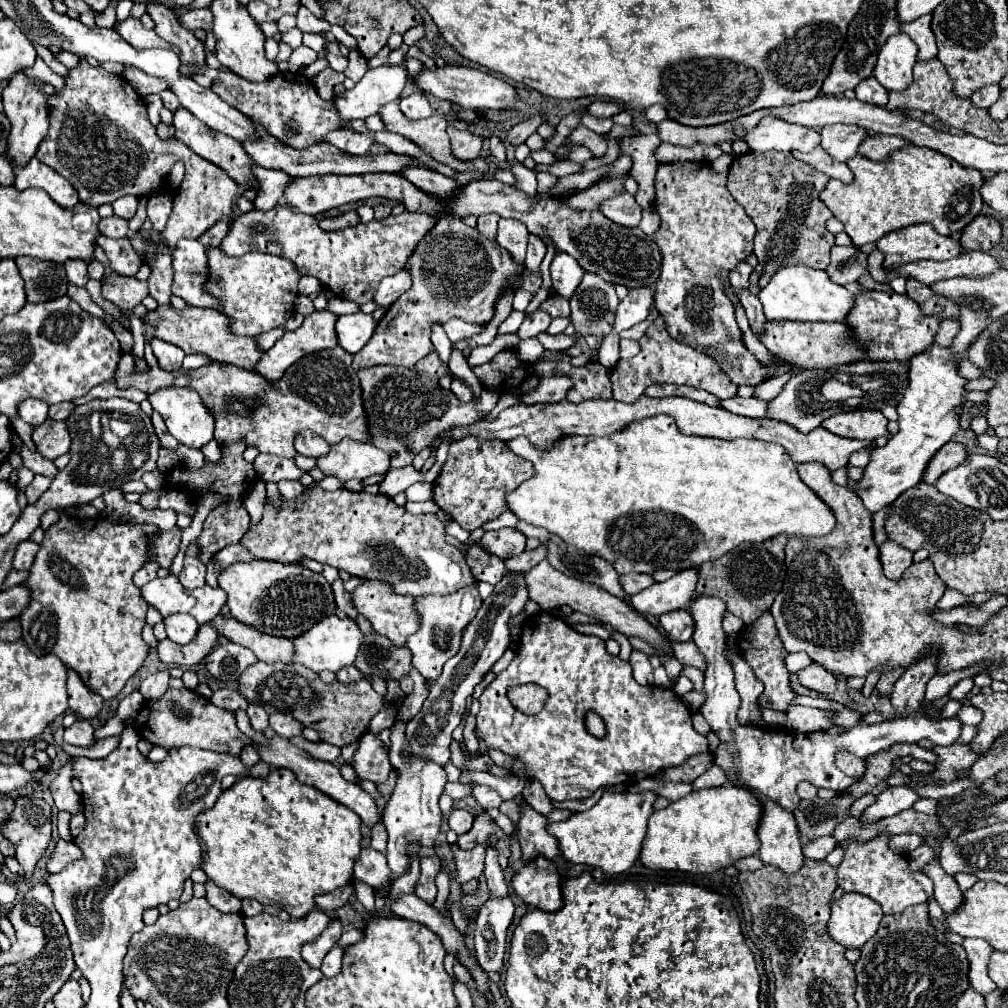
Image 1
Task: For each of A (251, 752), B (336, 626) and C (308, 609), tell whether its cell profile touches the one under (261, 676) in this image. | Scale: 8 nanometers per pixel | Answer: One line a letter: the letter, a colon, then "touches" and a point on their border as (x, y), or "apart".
A: apart
B: touches (306, 666)
C: apart

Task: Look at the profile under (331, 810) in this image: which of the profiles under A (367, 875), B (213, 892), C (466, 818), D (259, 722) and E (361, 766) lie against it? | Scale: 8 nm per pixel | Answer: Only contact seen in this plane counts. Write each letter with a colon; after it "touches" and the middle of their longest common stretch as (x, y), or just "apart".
A: touches (355, 862)
B: touches (225, 889)
C: apart
D: apart
E: apart

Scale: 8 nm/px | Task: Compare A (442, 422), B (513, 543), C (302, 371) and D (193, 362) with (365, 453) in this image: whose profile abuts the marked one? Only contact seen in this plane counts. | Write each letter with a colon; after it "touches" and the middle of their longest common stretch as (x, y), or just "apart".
A: touches (381, 450)
B: apart
C: touches (350, 438)
D: apart

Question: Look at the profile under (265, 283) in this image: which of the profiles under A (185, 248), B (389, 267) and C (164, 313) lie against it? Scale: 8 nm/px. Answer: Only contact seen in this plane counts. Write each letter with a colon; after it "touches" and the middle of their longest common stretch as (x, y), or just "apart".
A: touches (208, 279)
B: touches (262, 252)
C: touches (232, 323)

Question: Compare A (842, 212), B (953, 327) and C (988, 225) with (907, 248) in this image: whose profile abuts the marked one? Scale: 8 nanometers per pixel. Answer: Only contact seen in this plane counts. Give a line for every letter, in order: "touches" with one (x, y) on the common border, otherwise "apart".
A: touches (918, 224)
B: apart
C: touches (960, 243)

